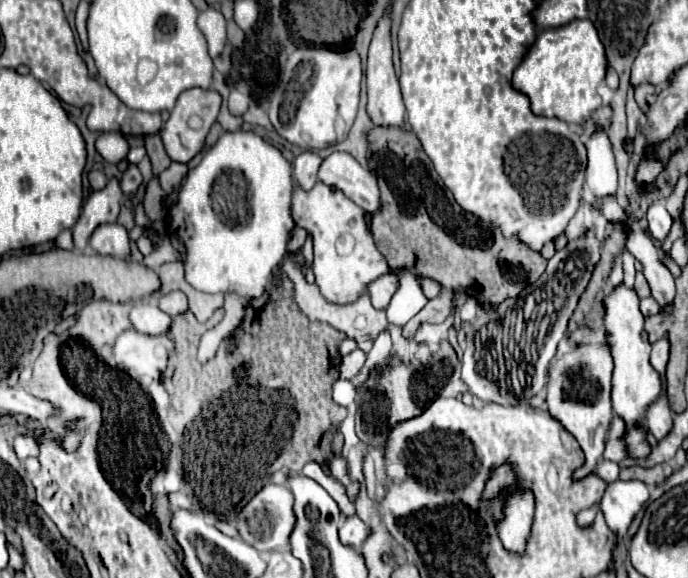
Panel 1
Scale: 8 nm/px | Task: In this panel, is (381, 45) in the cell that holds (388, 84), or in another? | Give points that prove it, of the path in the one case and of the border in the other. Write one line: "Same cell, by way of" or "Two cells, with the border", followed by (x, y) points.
Same cell, by way of (386, 65)

